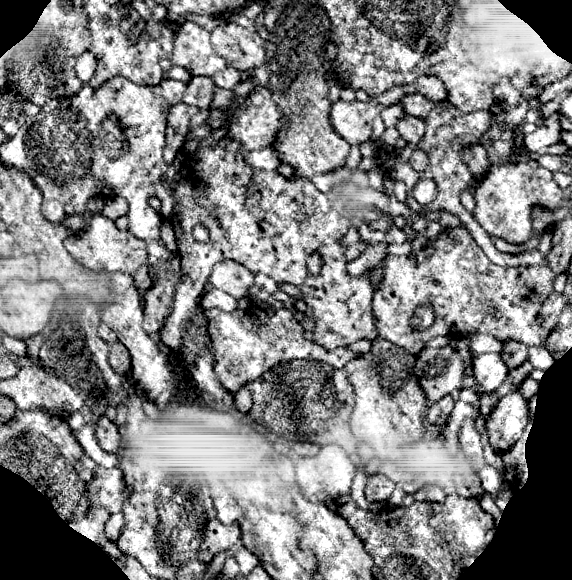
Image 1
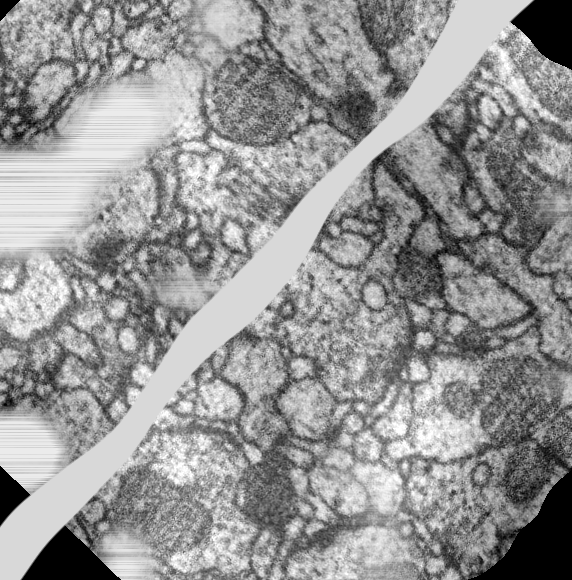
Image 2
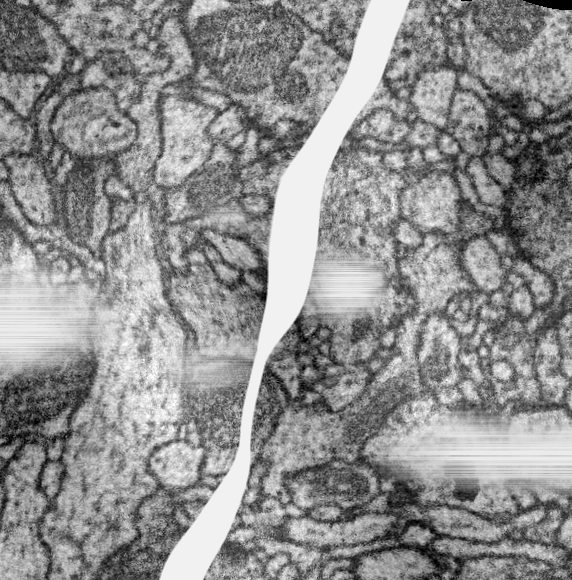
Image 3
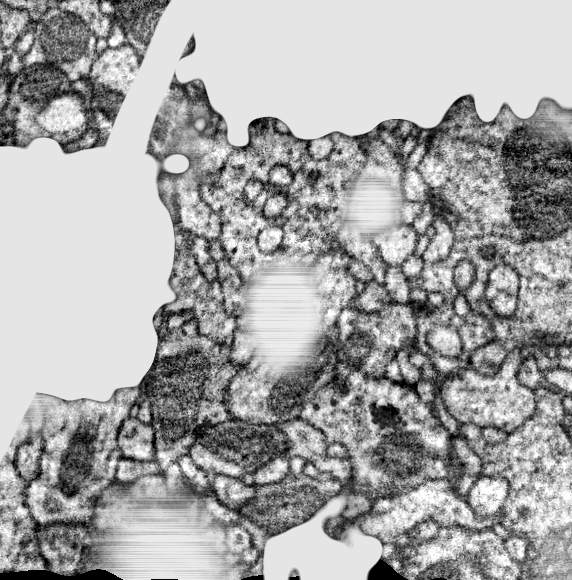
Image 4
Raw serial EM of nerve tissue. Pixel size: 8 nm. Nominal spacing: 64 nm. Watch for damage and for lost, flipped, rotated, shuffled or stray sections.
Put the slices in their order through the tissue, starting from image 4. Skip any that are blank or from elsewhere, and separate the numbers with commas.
4, 3, 2, 1

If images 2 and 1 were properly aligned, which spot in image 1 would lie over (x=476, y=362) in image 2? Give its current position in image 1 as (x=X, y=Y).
(x=102, y=181)

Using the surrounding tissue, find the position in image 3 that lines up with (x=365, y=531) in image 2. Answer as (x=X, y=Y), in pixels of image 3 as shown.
(x=484, y=80)

